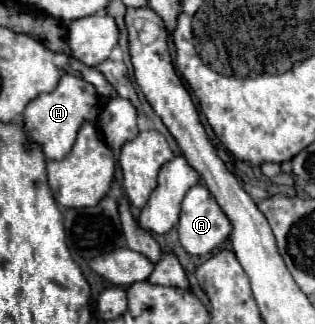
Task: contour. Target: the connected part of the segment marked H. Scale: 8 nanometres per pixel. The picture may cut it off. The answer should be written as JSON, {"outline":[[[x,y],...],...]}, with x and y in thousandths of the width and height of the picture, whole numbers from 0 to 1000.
{"outline":[[[203,225],[171,281],[133,287],[83,324],[70,373],[76,373],[89,429],[102,441],[133,448],[146,491],[203,491],[203,478],[216,478],[216,466],[229,460],[229,441],[241,435],[241,410],[254,386],[273,380],[279,367],[305,373],[311,349],[317,349],[317,306],[305,293],[298,262],[273,256],[254,231]]]}

